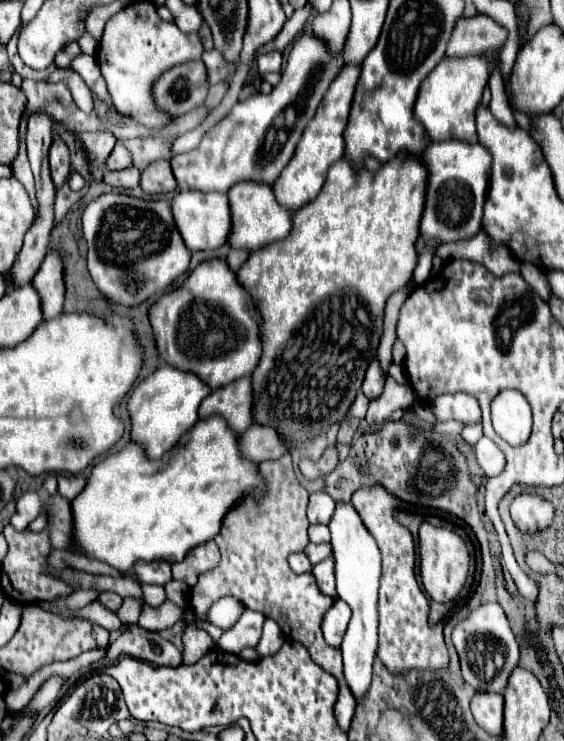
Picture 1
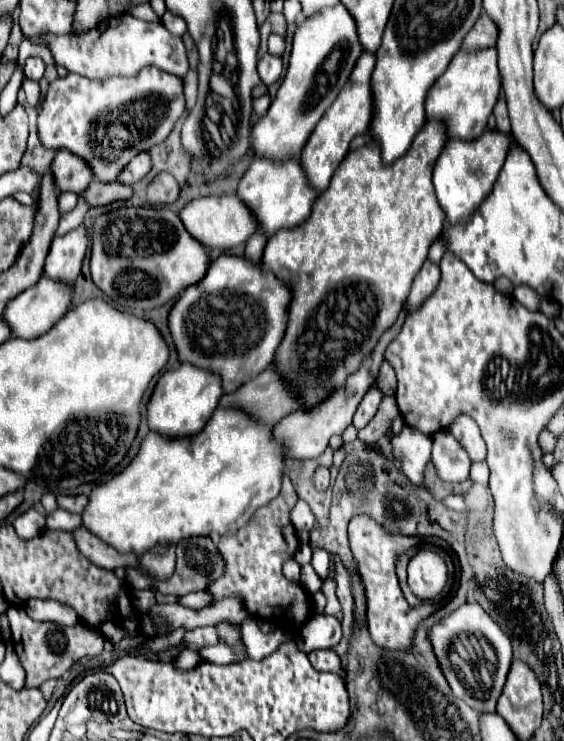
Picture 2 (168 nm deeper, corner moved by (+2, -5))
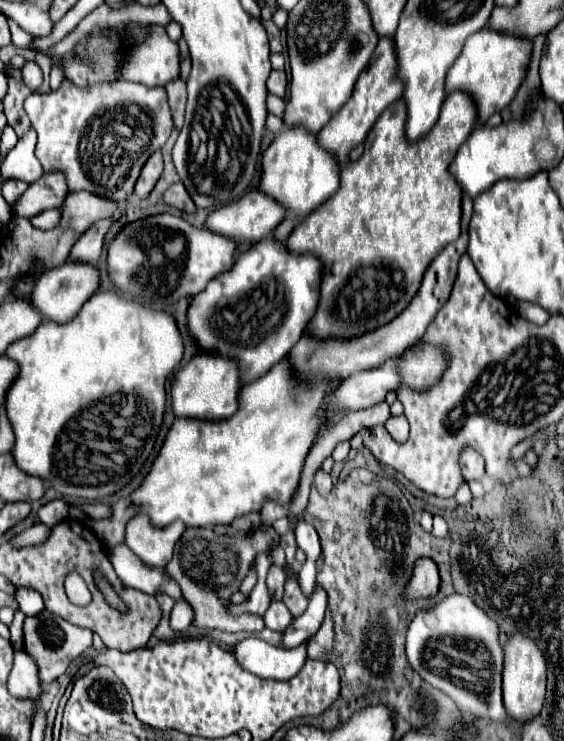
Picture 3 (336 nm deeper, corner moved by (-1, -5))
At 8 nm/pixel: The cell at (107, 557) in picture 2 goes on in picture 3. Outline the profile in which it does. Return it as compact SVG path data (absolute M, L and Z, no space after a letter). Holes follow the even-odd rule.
M261 526L257 532L253 532L253 542L217 536L213 528L187 528L183 536L187 536L187 546L177 546L173 560L165 566L165 576L171 576L179 584L183 596L195 610L195 622L205 622L195 626L219 628L227 632L263 630L265 624L261 616L253 616L253 614L231 616L225 612L225 606L229 604L229 596L235 590L239 590L257 552L269 552L273 546L279 544L277 532L271 526Z

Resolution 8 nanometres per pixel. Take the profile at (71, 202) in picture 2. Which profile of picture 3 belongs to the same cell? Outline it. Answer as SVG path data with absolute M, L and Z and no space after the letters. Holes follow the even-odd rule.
M59 208L45 210L45 212L41 212L41 214L37 214L37 216L31 218L33 226L41 228L41 230L53 230L59 224L59 220L61 220L61 210Z

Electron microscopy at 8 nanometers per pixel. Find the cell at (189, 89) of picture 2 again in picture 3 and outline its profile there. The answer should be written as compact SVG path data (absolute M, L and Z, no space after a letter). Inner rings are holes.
M177 78L165 86L169 96L169 106L173 110L173 122L177 128L183 126L185 118L185 102L187 102L187 82L183 78Z

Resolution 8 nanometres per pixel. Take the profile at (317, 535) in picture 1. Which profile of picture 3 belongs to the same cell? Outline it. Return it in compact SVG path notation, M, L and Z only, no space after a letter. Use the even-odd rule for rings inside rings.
M323 586L317 588L317 592L311 596L309 606L305 610L303 616L295 618L283 632L281 638L281 646L283 648L295 648L301 642L309 640L311 636L315 636L315 632L319 630L321 622L323 622L323 614L327 608L327 592Z

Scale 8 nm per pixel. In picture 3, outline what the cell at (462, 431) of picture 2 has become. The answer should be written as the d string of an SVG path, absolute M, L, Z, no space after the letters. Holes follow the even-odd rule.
M465 446L461 450L459 466L461 466L461 472L463 472L465 480L481 480L485 476L485 460L471 446Z

